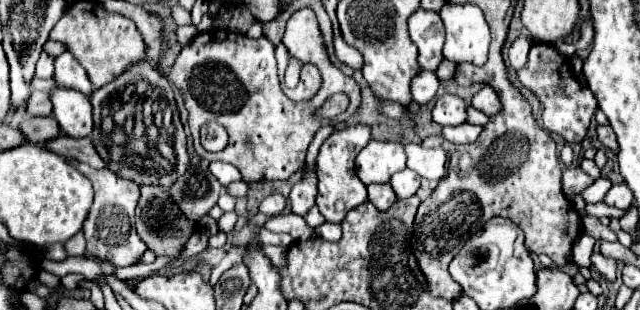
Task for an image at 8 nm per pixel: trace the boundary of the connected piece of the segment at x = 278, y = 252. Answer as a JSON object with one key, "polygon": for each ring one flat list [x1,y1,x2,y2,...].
{"polygon":[[265,245,265,251,267,251,267,255,275,261,275,267,277,269,281,269,281,265,285,265,287,261,287,249,285,247,273,247,273,245]]}

